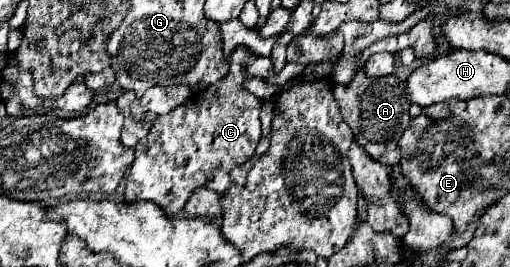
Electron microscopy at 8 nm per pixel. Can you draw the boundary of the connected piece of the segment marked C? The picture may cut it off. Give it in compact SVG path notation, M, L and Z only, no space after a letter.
M237 47L225 79L193 93L187 103L155 119L149 135L135 147L135 161L127 177L127 201L151 201L167 215L175 215L195 187L205 185L215 193L223 193L229 187L229 171L237 163L251 159L261 139L261 99L243 89L243 81L249 77L243 71L247 53L247 47Z

